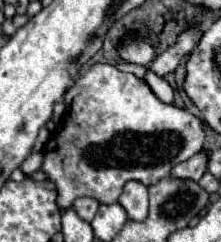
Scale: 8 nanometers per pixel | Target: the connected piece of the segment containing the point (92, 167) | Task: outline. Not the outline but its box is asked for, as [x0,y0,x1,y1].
[41,63,205,211]

